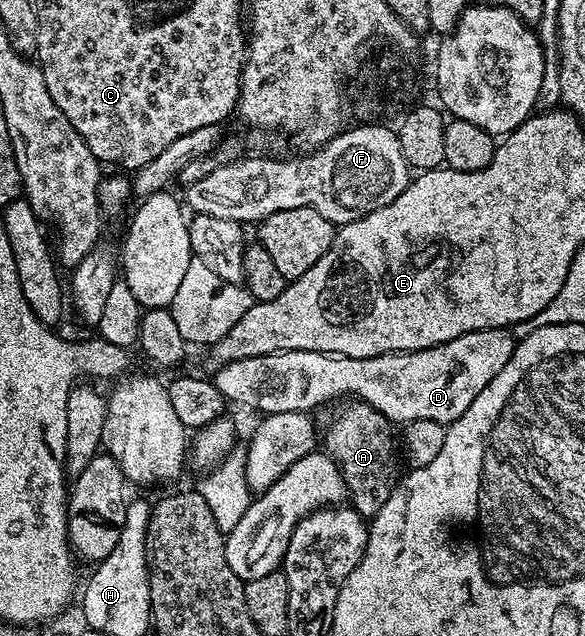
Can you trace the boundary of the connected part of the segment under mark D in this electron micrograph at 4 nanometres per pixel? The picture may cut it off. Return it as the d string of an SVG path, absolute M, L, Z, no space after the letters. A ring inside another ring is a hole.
M499 328L468 332L456 340L448 340L432 348L367 358L303 350L276 352L264 356L248 356L244 360L232 360L213 371L212 381L227 403L235 402L238 406L259 410L258 414L262 416L282 412L314 412L317 406L322 406L333 398L345 399L347 396L353 396L357 401L367 402L369 406L376 408L376 412L380 412L392 424L418 420L449 424L455 422L464 412L468 412L468 404L472 404L472 400L476 400L476 396L480 396L480 392L484 392L487 384L494 379L496 372L500 372L500 368L508 364L515 345L513 333L509 329Z

